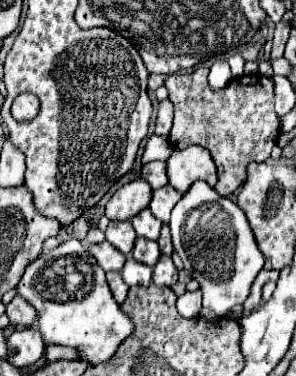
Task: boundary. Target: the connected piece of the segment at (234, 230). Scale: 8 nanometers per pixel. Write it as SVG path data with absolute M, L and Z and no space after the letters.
M197 180L173 208L169 226L175 252L201 286L203 306L217 316L225 316L235 304L243 304L265 260L241 208L229 198L219 196L207 182Z

